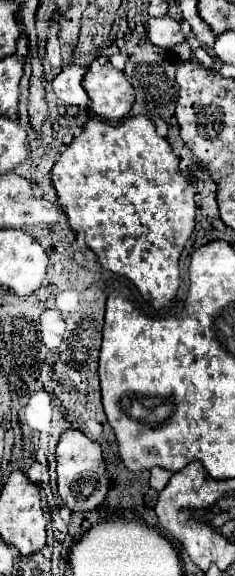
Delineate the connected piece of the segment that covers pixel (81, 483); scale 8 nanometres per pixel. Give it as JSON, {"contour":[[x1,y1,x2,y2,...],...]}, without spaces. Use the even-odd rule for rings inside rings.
{"contour":[[66,430,56,446,56,464,58,464,58,494,72,512,90,512,104,502,110,476,98,442,90,440,80,430]]}

